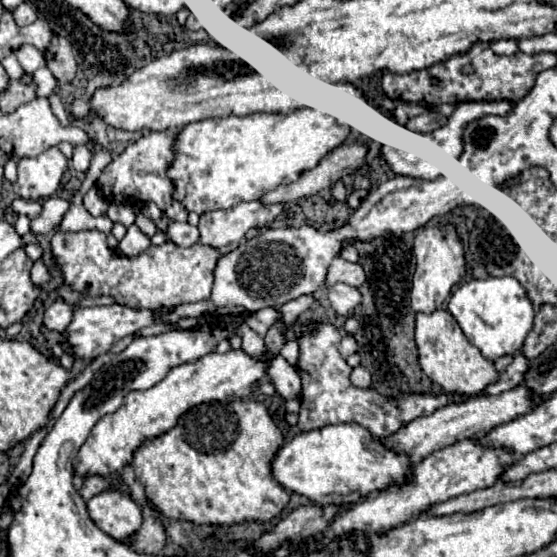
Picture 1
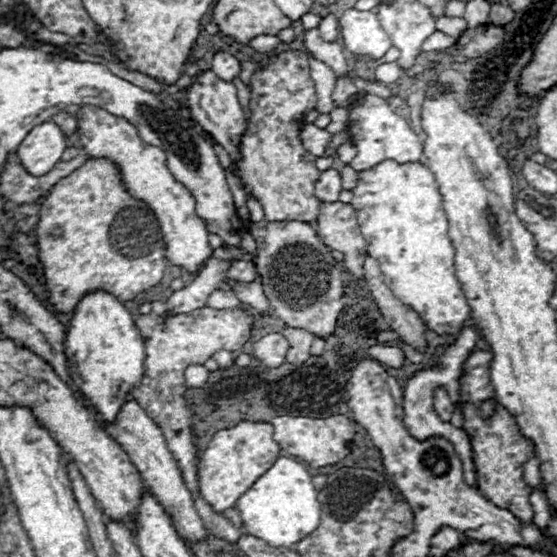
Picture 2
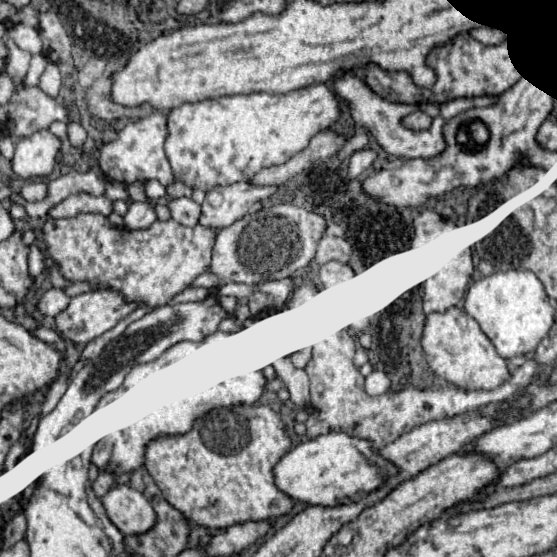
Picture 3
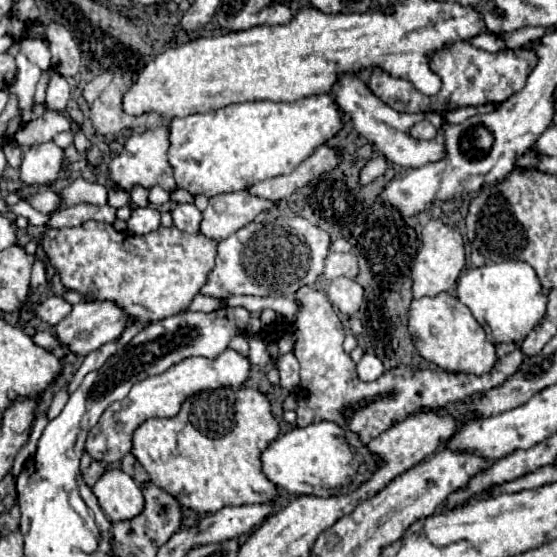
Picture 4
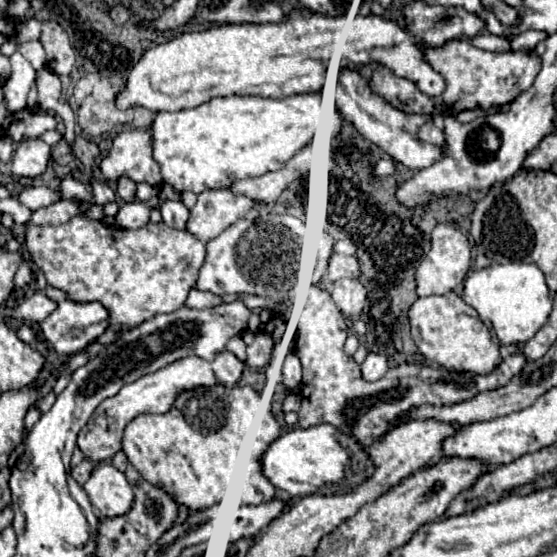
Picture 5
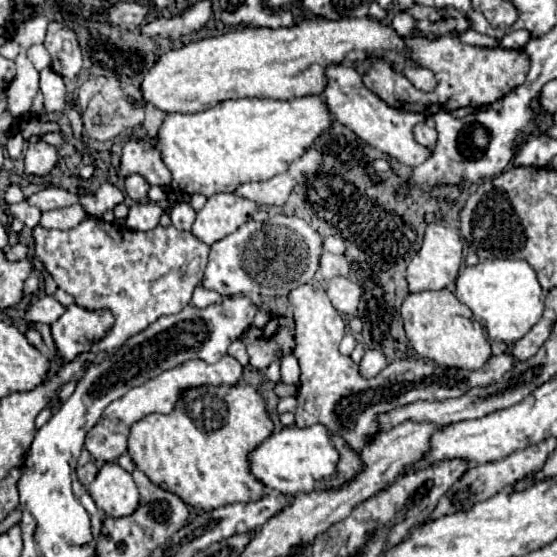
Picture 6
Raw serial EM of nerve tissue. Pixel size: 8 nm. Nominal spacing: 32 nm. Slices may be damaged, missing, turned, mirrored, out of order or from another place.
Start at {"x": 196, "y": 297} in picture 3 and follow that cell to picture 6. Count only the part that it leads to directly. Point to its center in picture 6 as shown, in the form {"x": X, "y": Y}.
{"x": 202, "y": 298}

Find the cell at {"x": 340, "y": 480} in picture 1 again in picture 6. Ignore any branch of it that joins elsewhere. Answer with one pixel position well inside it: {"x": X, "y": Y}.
{"x": 296, "y": 461}

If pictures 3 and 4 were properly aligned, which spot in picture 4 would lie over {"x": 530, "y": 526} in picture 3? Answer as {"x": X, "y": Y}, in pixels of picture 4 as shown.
{"x": 526, "y": 519}

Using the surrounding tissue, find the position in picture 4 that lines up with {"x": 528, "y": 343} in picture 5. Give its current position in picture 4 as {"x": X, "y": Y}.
{"x": 522, "y": 341}

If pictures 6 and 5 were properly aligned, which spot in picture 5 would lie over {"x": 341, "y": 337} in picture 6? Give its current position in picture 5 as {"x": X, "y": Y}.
{"x": 344, "y": 338}

